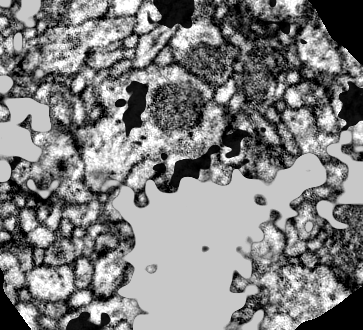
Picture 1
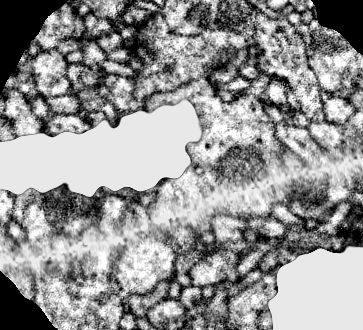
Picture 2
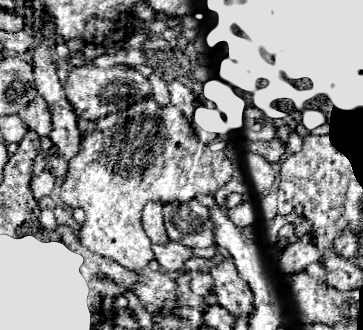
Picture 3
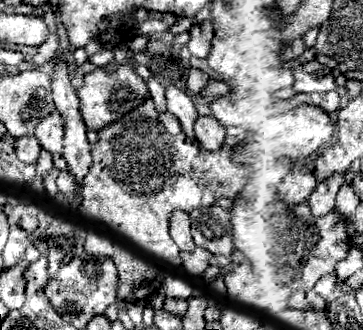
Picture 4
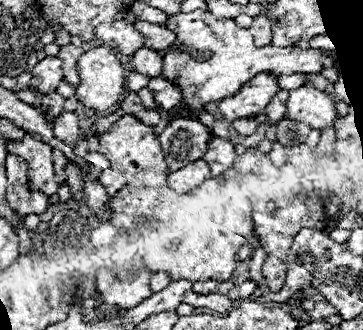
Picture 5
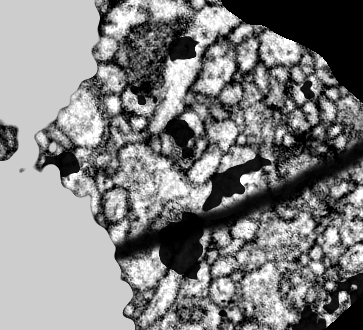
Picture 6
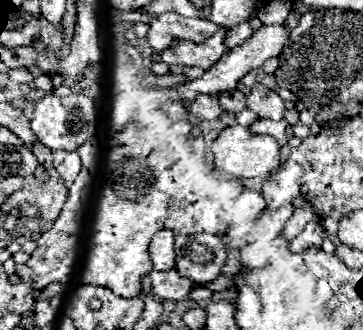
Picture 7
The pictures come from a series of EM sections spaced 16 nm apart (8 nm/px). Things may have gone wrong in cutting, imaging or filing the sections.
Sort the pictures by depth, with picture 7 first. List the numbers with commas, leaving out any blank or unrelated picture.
7, 5, 1, 2, 3, 6, 4

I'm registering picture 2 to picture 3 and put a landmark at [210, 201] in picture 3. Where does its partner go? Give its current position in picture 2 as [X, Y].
[145, 201]

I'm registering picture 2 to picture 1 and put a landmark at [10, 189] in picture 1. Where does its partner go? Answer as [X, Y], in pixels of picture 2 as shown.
[136, 20]

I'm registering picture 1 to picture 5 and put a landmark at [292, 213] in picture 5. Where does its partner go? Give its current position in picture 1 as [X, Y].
[40, 167]

